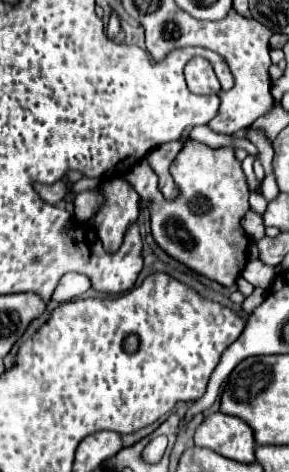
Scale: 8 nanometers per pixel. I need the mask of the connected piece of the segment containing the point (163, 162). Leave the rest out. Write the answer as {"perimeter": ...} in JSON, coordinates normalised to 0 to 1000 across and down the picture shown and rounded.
{"perimeter":[[[567,303],[567,307],[554,307],[547,316],[526,316],[526,320],[512,324],[512,345],[519,345],[519,354],[533,358],[533,367],[554,375],[561,409],[567,409],[581,422],[602,422],[602,413],[609,413],[602,392],[581,388],[581,354],[588,354],[588,345],[602,341],[602,333],[623,324],[630,311],[637,311],[637,303]]]}

